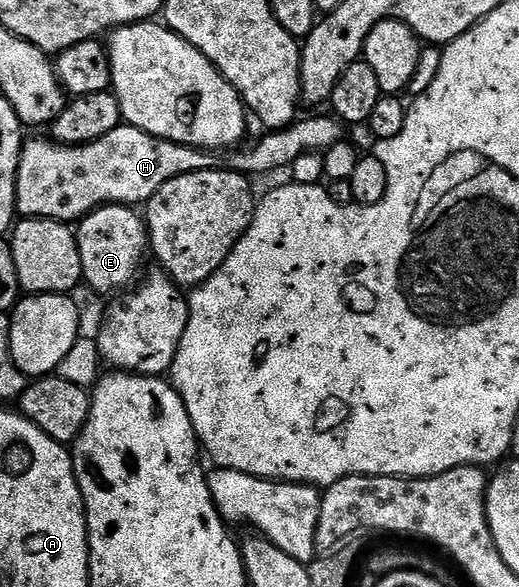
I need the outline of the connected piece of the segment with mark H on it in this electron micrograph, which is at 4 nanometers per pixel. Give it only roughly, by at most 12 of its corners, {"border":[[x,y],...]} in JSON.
{"border":[[121,125],[29,138],[16,214],[79,221],[144,205],[219,154]]}

